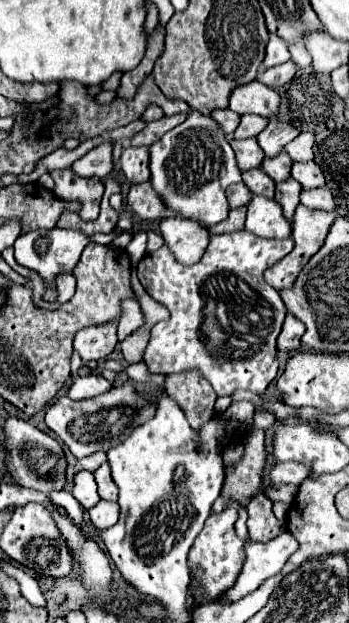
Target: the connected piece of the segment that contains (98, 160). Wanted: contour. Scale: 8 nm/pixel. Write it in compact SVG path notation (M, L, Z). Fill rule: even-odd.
M102 143L96 149L88 151L70 167L78 177L98 177L104 179L112 173L112 145Z

